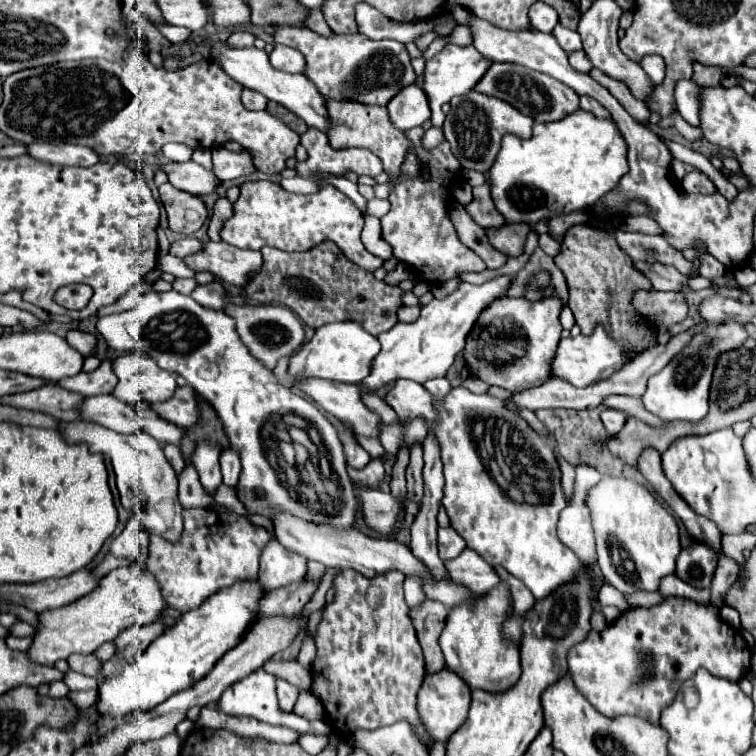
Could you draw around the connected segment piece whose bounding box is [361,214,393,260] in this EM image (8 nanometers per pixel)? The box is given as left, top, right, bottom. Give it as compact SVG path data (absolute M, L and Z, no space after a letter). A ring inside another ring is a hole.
M365 214L365 226L363 226L363 232L361 232L361 240L363 240L365 248L371 254L375 254L375 256L379 256L383 260L389 260L393 256L391 254L393 248L391 248L389 242L383 240L383 236L381 236L381 224L379 224L379 218L375 218L375 216Z

